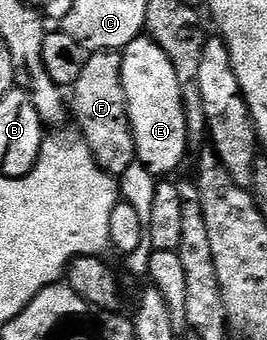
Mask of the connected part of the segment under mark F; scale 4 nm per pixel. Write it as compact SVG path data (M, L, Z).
M122 51L93 52L88 55L81 78L69 92L69 108L73 120L79 123L78 131L84 144L89 146L91 157L99 164L99 169L116 178L125 174L129 166L137 162L135 139L129 122L129 110L125 102L125 86L121 82Z

